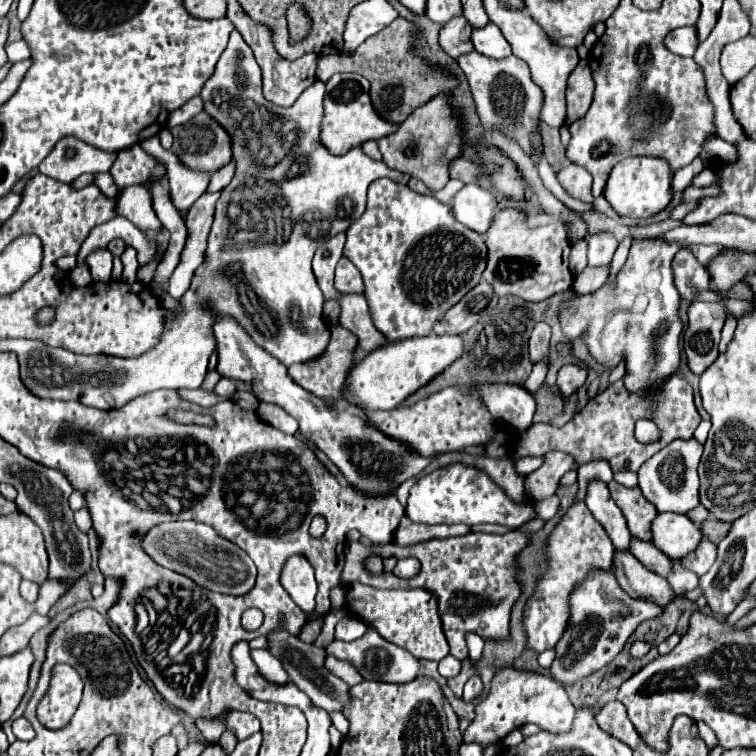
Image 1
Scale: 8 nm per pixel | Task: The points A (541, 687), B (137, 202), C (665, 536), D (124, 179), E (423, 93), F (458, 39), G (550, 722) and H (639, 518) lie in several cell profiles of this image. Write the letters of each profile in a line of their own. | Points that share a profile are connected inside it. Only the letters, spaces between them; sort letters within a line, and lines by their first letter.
A G
B
C
D
E
F
H

